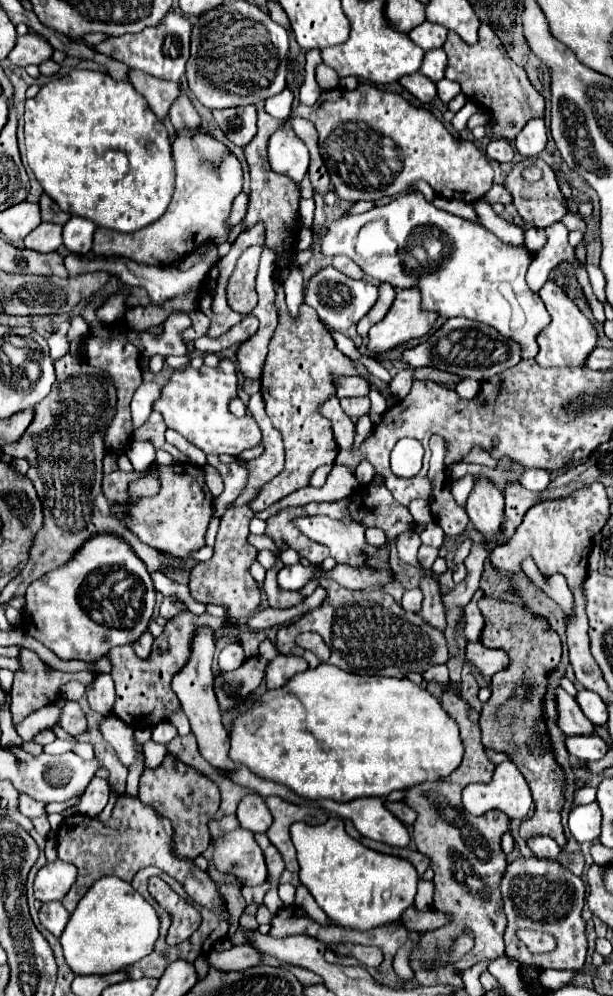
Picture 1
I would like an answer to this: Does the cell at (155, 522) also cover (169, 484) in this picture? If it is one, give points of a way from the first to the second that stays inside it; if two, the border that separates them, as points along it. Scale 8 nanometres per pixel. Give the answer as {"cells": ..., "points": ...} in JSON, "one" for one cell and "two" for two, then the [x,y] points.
{"cells":"one","points":[[156,503]]}

